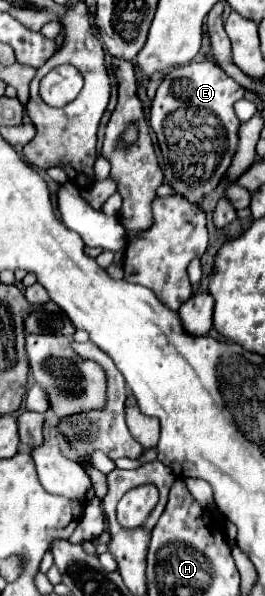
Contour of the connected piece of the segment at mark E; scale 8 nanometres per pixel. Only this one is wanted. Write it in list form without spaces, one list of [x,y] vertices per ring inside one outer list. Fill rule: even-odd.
[[[209,60],[177,66],[161,76],[149,124],[157,134],[163,154],[165,178],[175,192],[187,196],[191,202],[209,194],[231,166],[241,126],[233,104],[243,96],[245,90]]]

